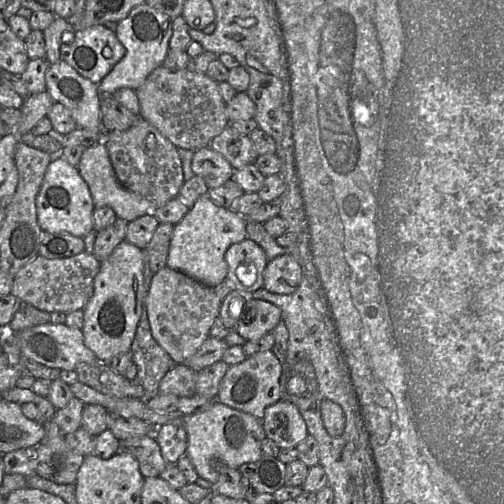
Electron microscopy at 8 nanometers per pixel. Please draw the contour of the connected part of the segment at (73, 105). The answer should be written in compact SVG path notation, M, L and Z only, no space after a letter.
M60 60L49 65L46 88L54 102L63 104L71 112L77 128L102 130L101 94L97 84Z

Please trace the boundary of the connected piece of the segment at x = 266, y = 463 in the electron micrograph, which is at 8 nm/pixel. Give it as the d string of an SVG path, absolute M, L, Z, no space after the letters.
M262 455L261 458L255 462L242 464L238 470L248 479L252 490L256 493L273 494L285 485L286 464L274 456Z

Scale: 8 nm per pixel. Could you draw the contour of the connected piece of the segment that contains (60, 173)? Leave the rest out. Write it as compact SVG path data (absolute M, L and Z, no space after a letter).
M62 152L58 156L52 156L52 161L47 167L43 183L36 198L36 208L38 223L43 231L50 233L66 232L83 238L90 231L94 230L93 212L95 206L89 187L80 175L77 167L71 165L62 157Z

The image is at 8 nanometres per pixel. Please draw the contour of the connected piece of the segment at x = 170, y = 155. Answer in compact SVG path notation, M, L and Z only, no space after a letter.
M141 116L126 130L105 132L103 142L119 183L149 200L153 210L178 197L185 180L177 147Z

